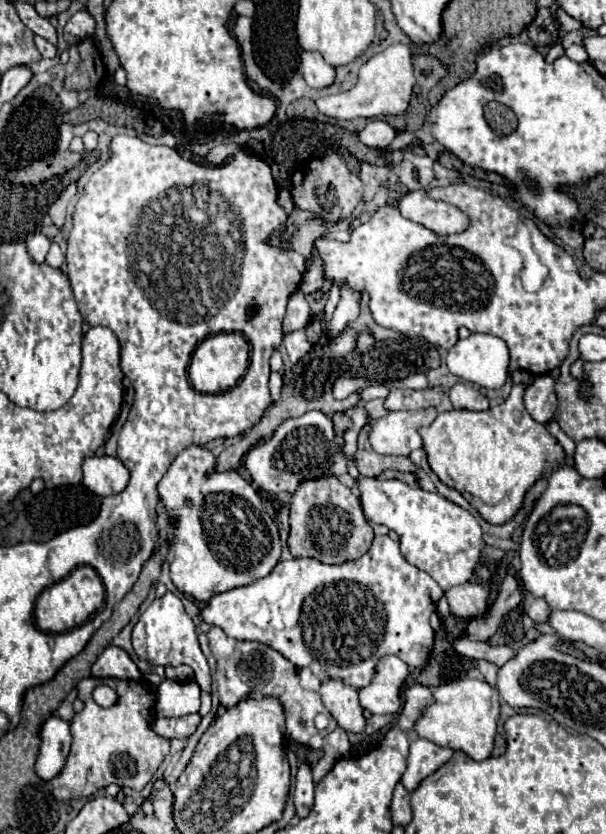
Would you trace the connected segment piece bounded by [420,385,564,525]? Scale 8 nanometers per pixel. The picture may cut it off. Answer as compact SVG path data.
M514 385L510 397L488 411L452 409L438 413L432 425L420 429L430 469L438 479L464 495L488 521L502 525L520 509L524 493L548 471L564 463L564 451L548 429L536 423L522 403L524 385Z

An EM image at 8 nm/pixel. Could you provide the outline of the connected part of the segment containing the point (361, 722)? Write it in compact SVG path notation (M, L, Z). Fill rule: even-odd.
M328 679L320 685L320 697L324 707L344 731L360 733L364 729L366 719L362 715L362 707L358 705L358 693L354 687L336 679Z

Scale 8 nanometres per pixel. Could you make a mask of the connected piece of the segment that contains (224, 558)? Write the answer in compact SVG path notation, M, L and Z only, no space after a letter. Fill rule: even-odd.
M202 445L186 447L170 465L162 481L158 483L160 501L168 513L168 521L174 529L172 537L172 563L170 577L178 591L184 595L208 603L212 595L230 591L234 587L252 585L254 581L266 577L280 559L280 537L278 525L268 513L264 499L256 493L256 489L244 481L236 471L216 471L216 457Z

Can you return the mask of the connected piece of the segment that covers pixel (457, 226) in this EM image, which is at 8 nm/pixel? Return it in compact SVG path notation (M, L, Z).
M410 191L398 203L398 209L402 217L406 217L412 223L424 225L426 229L432 229L432 233L452 235L452 233L464 233L464 229L468 229L466 213L460 213L460 209L444 201L430 199L426 191Z

